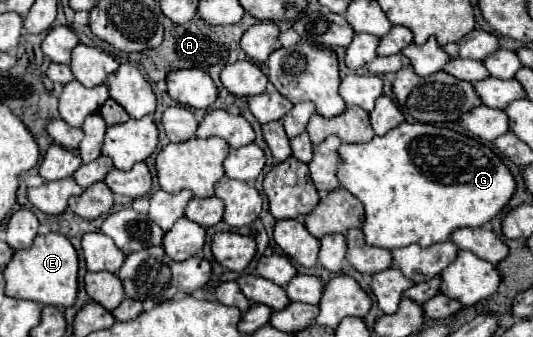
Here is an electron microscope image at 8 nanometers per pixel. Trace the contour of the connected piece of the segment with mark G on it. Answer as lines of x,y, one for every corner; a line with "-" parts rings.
402,123
386,133
386,137
374,137
368,143
342,143
338,153
342,157
338,169
340,185
356,195
366,209
362,227
366,243
382,249
398,249
412,243
430,247
446,241
450,233
460,227
482,227
508,205
516,191
510,169
490,145
430,123

